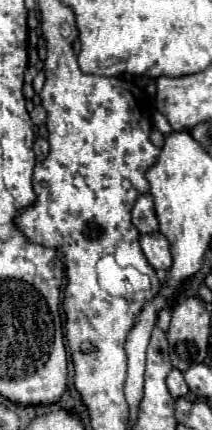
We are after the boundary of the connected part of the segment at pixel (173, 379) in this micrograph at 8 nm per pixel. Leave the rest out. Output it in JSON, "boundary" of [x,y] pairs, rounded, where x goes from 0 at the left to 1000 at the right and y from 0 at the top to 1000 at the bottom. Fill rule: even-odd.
{"boundary":[[[816,856],[788,874],[788,902],[807,912],[816,926],[844,926],[844,921],[882,921],[892,916],[892,898],[863,879],[863,865],[844,865],[835,856]]]}

